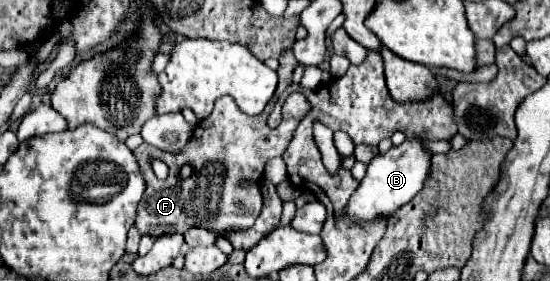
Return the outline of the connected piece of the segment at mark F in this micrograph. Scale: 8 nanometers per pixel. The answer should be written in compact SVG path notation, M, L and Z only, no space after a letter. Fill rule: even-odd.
M293 93L283 107L283 121L277 129L267 125L267 117L273 111L275 99L269 101L267 109L257 115L245 115L231 97L221 97L215 101L213 113L199 123L195 129L187 149L179 155L163 153L147 143L141 143L133 155L137 157L147 189L143 201L137 209L135 227L141 235L161 237L165 233L185 233L191 227L205 227L221 237L225 231L247 231L255 223L263 207L261 181L265 163L273 157L281 157L287 149L293 131L301 123L301 119L311 111L311 103L303 93ZM151 157L163 159L169 165L169 177L159 181L151 169ZM183 165L193 165L193 175L189 179L179 177L179 169Z

